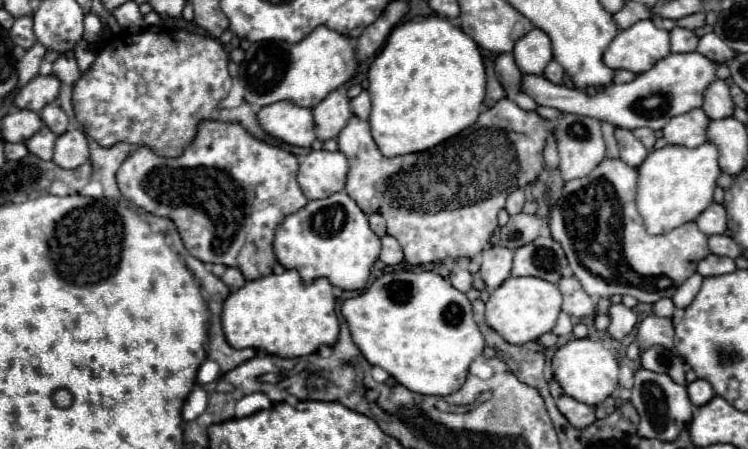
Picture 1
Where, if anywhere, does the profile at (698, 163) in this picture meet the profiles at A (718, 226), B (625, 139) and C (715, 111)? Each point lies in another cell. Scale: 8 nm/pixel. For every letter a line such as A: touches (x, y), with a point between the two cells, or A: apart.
A: touches (703, 209)
B: touches (644, 160)
C: apart

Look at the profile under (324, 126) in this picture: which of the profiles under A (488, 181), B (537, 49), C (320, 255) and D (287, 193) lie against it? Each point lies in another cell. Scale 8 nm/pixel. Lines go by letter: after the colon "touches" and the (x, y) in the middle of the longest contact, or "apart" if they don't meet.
A: touches (344, 127)
B: apart
C: apart
D: apart

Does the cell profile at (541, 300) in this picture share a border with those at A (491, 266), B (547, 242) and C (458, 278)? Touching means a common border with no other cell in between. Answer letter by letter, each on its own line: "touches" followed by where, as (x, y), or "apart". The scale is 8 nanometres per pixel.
A: touches (500, 284)
B: touches (534, 277)
C: apart

